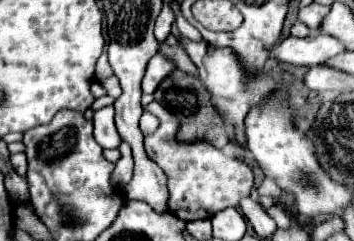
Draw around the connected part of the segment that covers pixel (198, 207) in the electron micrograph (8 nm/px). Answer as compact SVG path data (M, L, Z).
M156 101L148 103L144 109L160 119L158 131L152 133L150 137L146 137L144 145L146 145L148 157L168 175L168 183L170 183L168 211L172 215L176 215L182 221L212 217L214 213L218 213L222 209L238 207L240 199L250 195L254 175L246 163L222 153L216 147L210 147L208 143L198 143L198 147L178 143L176 141L178 119L174 115L170 115L170 111L166 111Z

